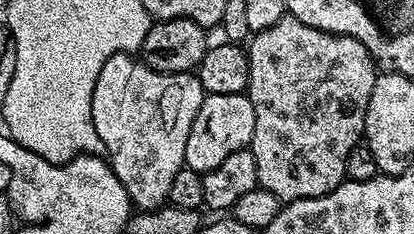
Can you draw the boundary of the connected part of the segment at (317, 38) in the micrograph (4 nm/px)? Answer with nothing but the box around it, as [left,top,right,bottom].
[245,16,377,203]

